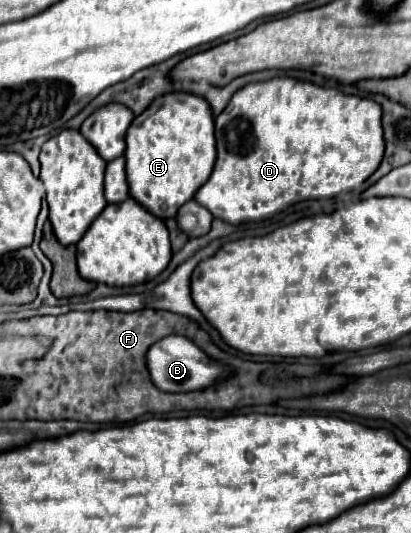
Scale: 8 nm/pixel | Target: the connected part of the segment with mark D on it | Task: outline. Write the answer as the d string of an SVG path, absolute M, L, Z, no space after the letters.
M289 77L249 83L235 91L229 105L215 119L215 137L215 169L193 199L213 217L231 225L269 219L299 201L325 199L353 191L379 167L385 149L381 109L375 101L343 95L335 89L323 89Z

